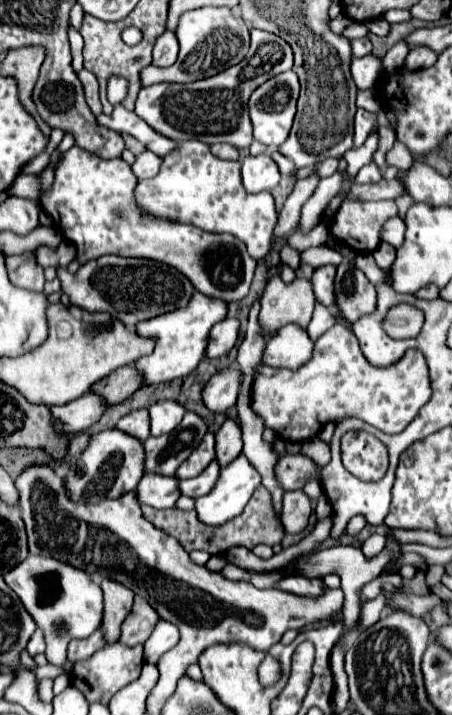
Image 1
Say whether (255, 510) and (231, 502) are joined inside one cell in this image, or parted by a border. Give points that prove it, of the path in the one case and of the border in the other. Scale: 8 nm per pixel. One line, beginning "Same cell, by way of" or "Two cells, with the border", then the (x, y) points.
Two cells, with the border (194, 509), (197, 511), (197, 516), (201, 522), (209, 526), (220, 526), (242, 514), (253, 492), (262, 483)

